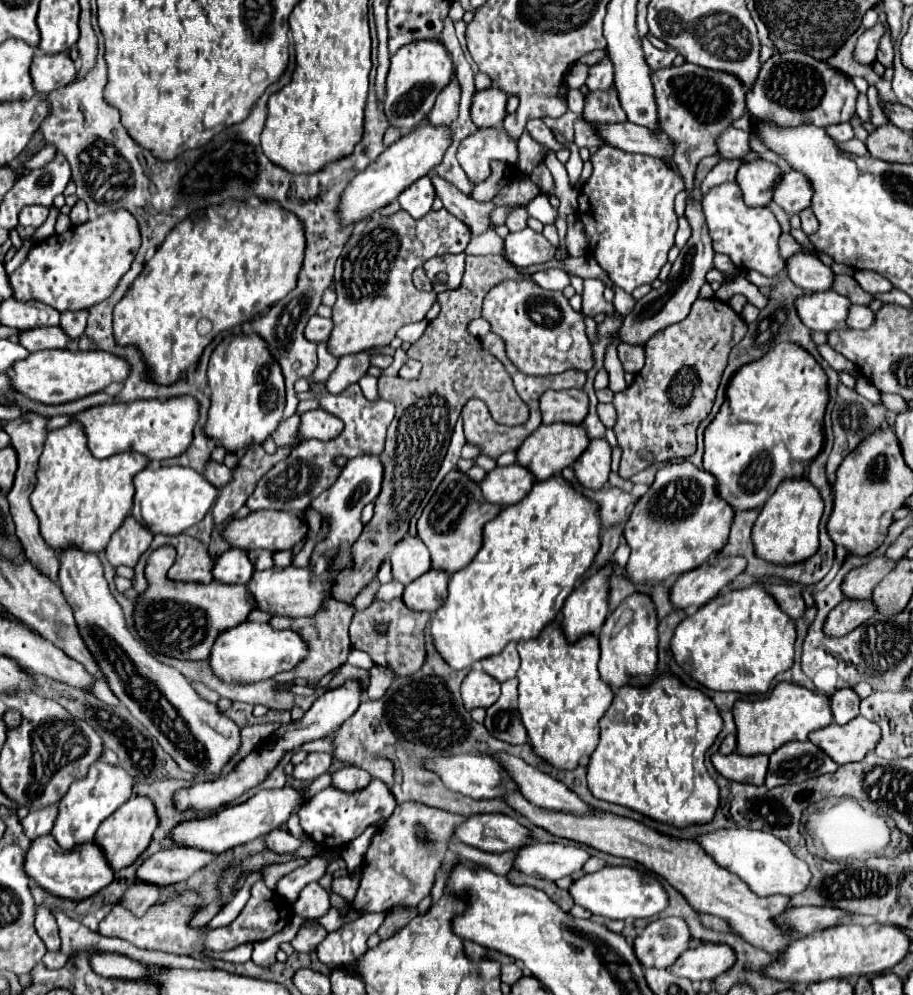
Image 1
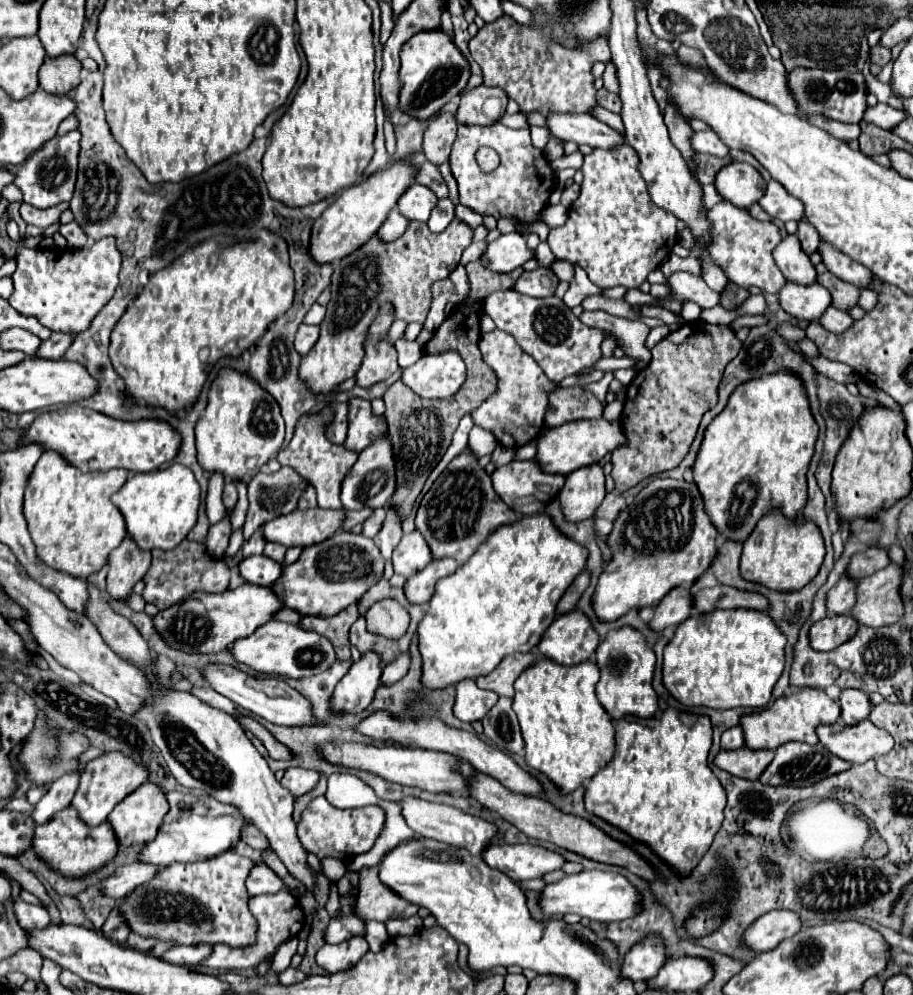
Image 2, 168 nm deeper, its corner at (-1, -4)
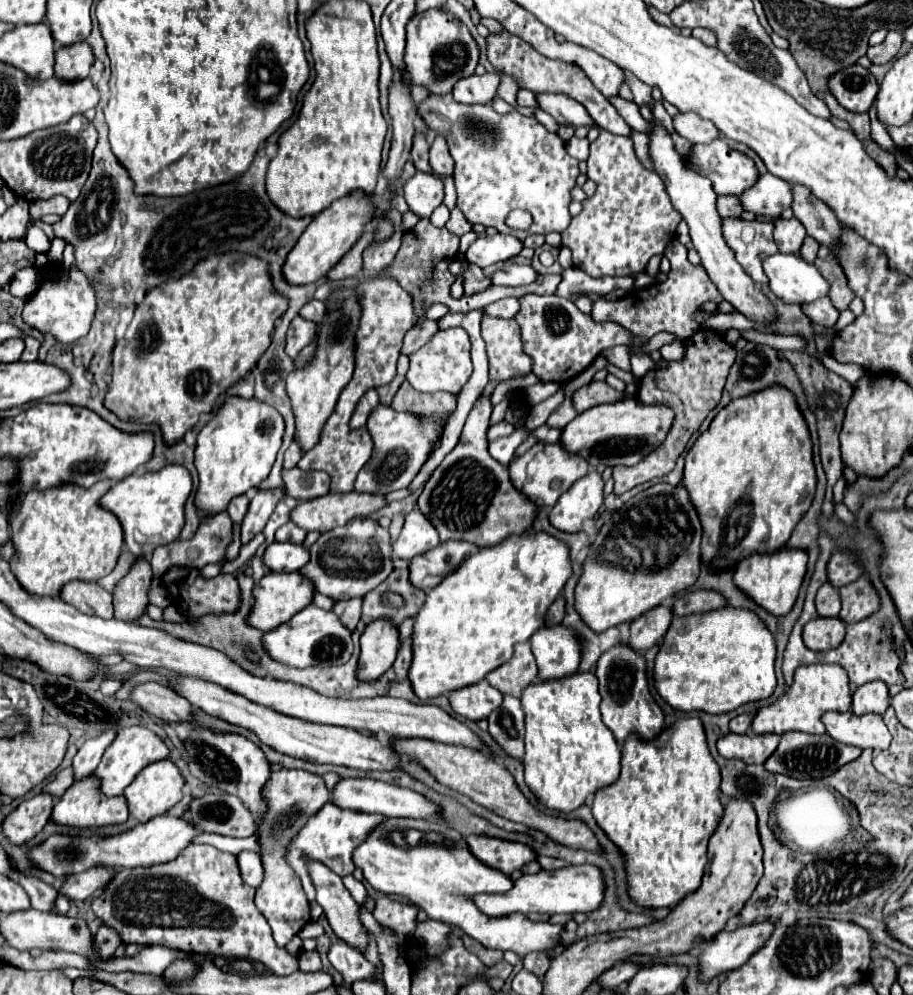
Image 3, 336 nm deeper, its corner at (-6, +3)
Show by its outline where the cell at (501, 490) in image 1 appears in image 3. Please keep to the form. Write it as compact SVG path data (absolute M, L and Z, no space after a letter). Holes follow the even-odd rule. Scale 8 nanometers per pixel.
M536 443L522 457L510 463L510 479L514 487L526 493L538 507L554 507L562 493L566 493L578 479L588 475L588 461L584 457L568 453L562 443Z

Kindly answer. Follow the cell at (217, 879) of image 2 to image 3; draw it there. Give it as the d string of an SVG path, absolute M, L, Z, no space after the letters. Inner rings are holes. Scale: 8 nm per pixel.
M188 845L176 859L148 869L120 869L104 887L100 897L92 899L92 911L102 925L114 929L122 943L164 945L184 953L212 953L224 959L250 959L270 967L274 975L298 971L298 961L286 949L280 949L270 933L264 915L254 905L254 889L240 877L236 857L210 845Z

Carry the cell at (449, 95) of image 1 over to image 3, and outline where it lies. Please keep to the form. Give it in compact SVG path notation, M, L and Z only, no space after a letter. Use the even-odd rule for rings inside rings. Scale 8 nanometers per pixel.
M436 137L430 149L430 167L440 177L450 177L454 173L454 161L448 153L448 145L444 145L442 137Z

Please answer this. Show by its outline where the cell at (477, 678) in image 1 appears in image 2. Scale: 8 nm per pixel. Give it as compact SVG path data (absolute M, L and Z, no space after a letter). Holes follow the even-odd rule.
M463 680L457 684L457 698L455 698L455 716L461 722L481 720L499 700L499 696L491 690L481 690L475 680Z

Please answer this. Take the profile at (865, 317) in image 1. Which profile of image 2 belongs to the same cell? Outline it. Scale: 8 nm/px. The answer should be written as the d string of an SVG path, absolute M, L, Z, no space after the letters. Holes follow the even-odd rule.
M829 308L829 310L827 310L827 316L823 316L823 320L819 320L819 322L821 322L821 326L825 326L827 330L841 334L841 332L845 332L847 328L851 328L855 320L849 316L849 312L843 312L843 310L837 310L837 308Z

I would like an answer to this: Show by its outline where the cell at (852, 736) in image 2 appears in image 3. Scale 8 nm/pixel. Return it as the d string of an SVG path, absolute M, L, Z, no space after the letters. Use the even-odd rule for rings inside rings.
M828 711L822 717L832 739L860 749L886 749L892 741L882 715L854 715L852 711Z

